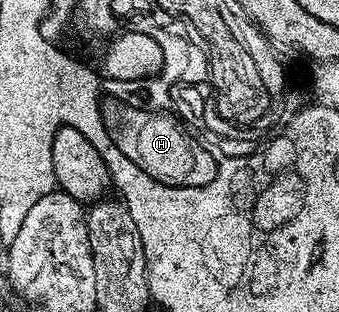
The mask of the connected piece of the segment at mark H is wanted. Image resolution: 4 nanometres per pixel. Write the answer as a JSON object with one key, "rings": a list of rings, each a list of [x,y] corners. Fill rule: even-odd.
{"rings":[[[107,102],[105,104],[105,118],[107,118],[109,126],[117,128],[115,138],[119,142],[119,146],[137,164],[141,164],[147,172],[151,172],[153,176],[159,176],[161,180],[187,186],[187,178],[195,174],[195,168],[207,166],[209,156],[206,156],[204,150],[195,148],[194,142],[186,139],[184,132],[181,132],[169,116],[145,115],[143,112],[129,114],[124,110],[115,109]],[[121,118],[123,118],[123,132],[121,132]]]}

